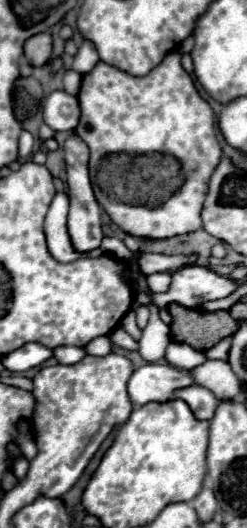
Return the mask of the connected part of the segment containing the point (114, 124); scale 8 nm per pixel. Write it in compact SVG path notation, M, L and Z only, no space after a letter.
M172 51L166 59L150 71L150 75L134 77L104 61L82 75L78 93L82 117L76 127L76 135L90 147L90 171L92 179L96 167L106 153L158 153L166 151L186 163L190 175L186 183L160 207L146 209L124 203L108 201L106 195L98 197L102 209L110 215L128 235L142 239L170 239L202 229L202 205L208 193L208 181L222 159L222 147L216 137L216 123L212 107L198 95L190 75L180 65L180 53Z

